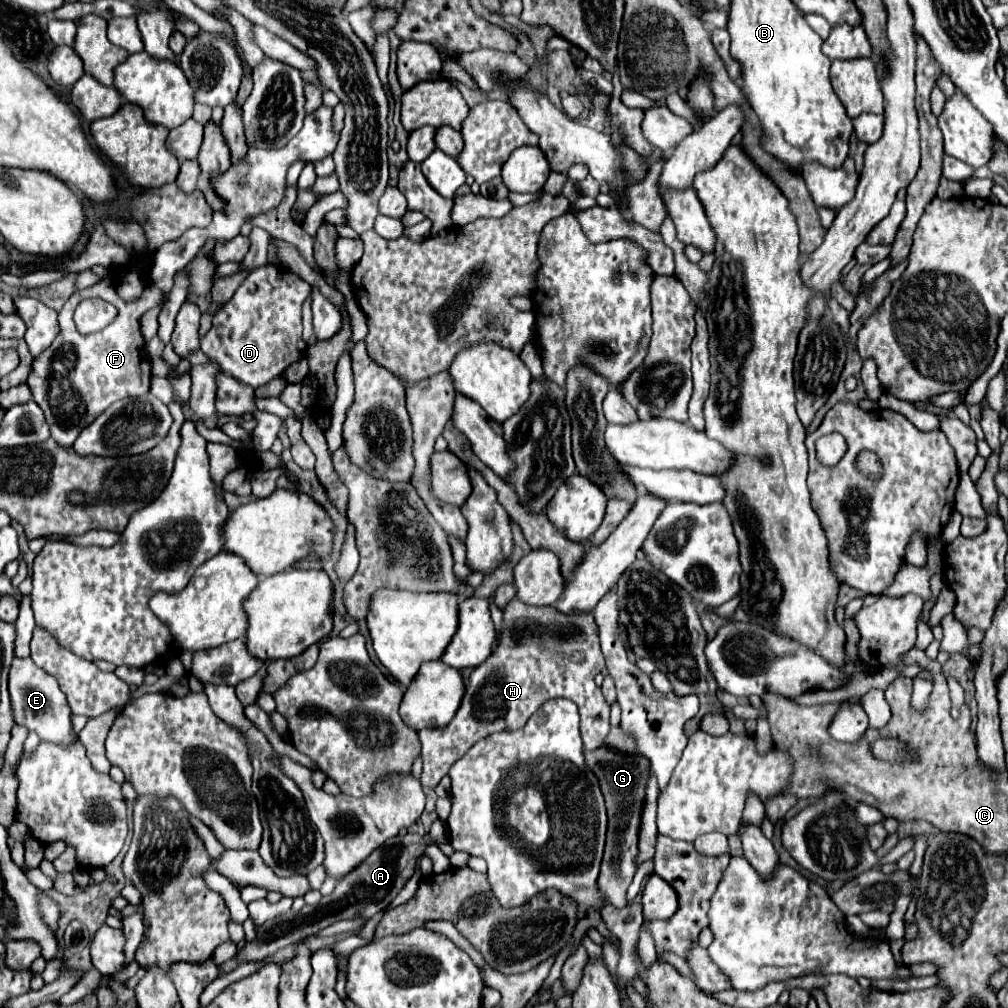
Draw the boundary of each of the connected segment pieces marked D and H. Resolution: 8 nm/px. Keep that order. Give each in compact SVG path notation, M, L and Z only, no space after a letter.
M276 265L258 267L214 315L212 329L200 339L200 349L234 379L260 387L304 357L308 345L302 339L302 303L306 297L308 285L296 273Z
M512 599L502 609L502 625L498 643L492 655L472 671L460 709L454 719L436 729L424 729L418 733L422 743L422 787L434 789L472 743L498 733L516 731L524 727L528 717L546 701L554 697L566 697L580 709L580 733L584 751L596 751L602 747L610 731L610 707L602 697L600 687L594 685L594 675L604 669L604 655L600 651L598 627L592 613L568 615L556 611L556 607L528 607L518 599Z

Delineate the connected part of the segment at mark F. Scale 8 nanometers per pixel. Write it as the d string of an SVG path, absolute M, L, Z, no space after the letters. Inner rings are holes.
M100 281L88 289L76 291L70 295L66 305L60 311L60 333L54 339L54 343L44 351L44 355L38 355L32 365L32 373L28 377L28 385L32 389L32 399L40 405L40 409L46 415L46 421L50 425L50 435L54 441L58 441L62 447L70 447L80 431L96 419L96 415L104 413L114 401L120 399L134 399L142 397L150 389L150 363L146 353L146 341L140 333L140 317L160 305L164 301L164 293L160 293L158 287L148 285L144 293L124 303L110 281ZM100 298L116 305L118 317L110 323L110 327L92 333L82 335L76 329L74 323L74 309L84 299Z

